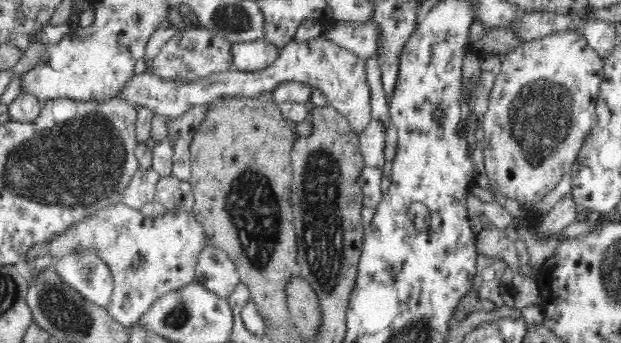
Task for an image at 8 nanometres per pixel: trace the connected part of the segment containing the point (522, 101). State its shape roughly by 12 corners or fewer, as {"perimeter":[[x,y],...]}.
{"perimeter":[[581,32],[501,56],[482,119],[497,193],[539,202],[591,133]]}

